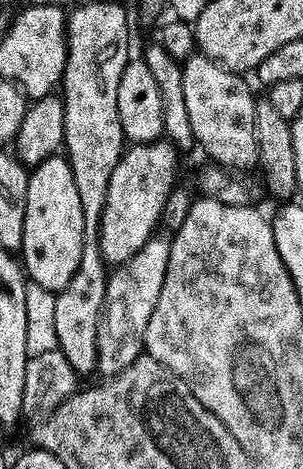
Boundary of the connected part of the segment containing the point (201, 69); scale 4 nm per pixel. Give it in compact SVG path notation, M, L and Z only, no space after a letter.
M194 54L187 57L182 65L183 99L187 102L187 114L191 118L194 141L206 152L208 159L230 170L253 170L258 167L257 143L255 142L255 106L257 100L249 89L244 75L232 72L221 64L216 64L210 56Z

